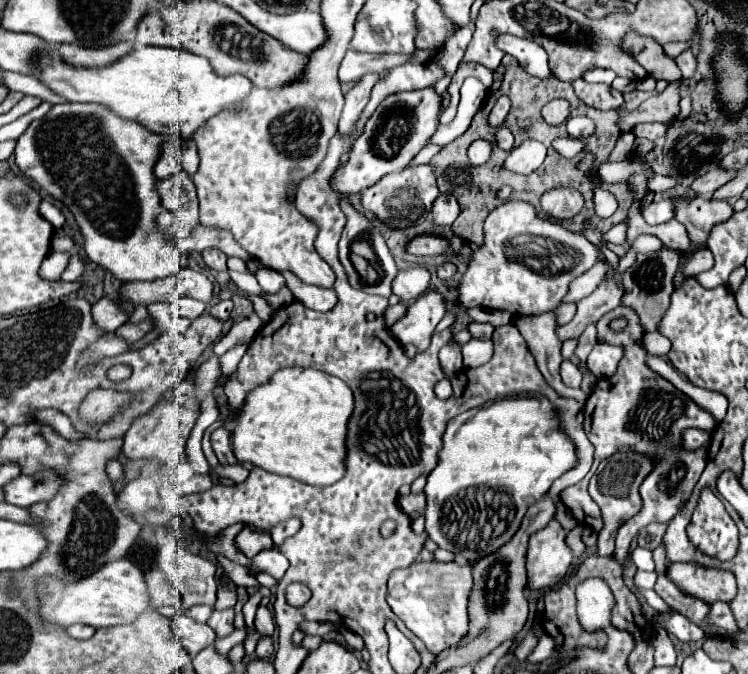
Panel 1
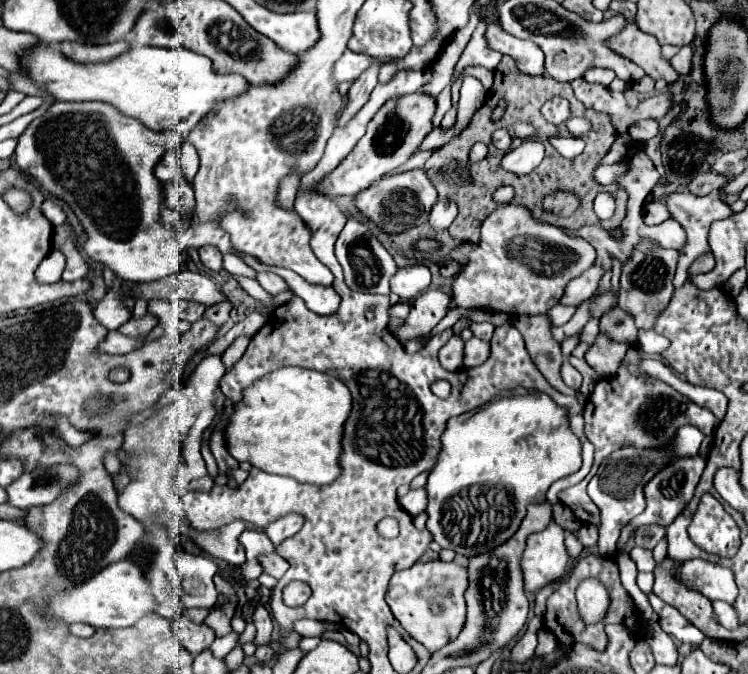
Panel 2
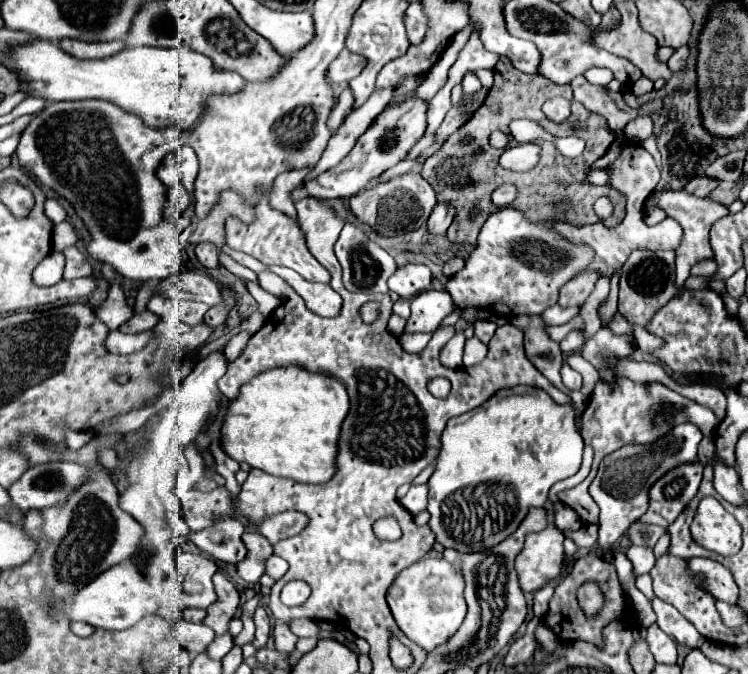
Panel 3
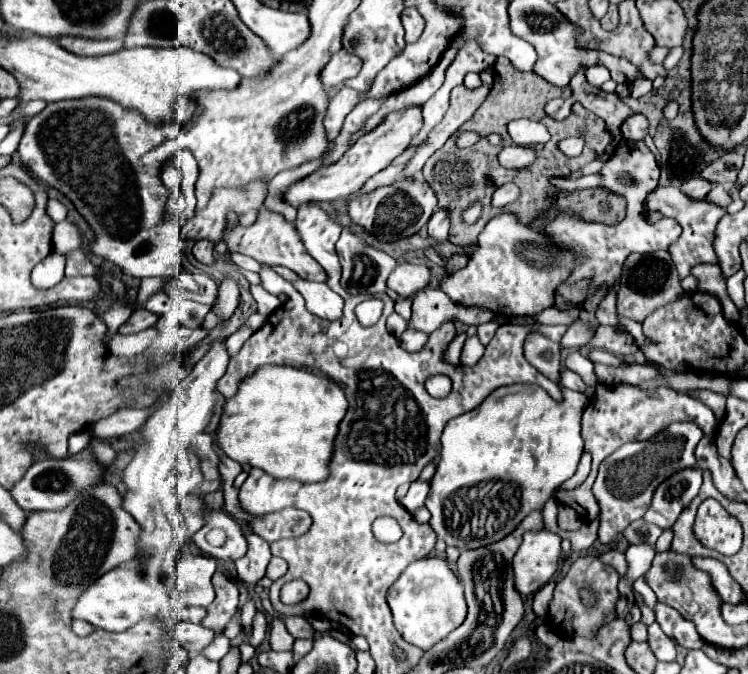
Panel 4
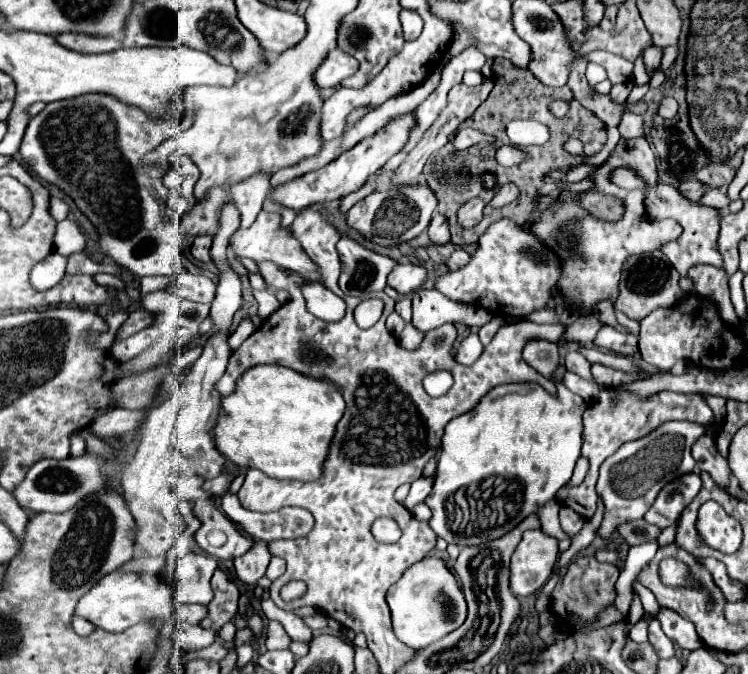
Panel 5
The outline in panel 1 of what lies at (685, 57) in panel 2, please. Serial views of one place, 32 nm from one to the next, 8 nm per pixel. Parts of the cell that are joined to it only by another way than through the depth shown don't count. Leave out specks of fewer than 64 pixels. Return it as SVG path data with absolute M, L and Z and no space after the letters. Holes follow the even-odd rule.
M686 48L680 56L674 58L674 62L678 64L678 68L680 68L680 72L682 72L684 78L690 78L694 74L694 70L696 70L696 60L694 60L692 48Z

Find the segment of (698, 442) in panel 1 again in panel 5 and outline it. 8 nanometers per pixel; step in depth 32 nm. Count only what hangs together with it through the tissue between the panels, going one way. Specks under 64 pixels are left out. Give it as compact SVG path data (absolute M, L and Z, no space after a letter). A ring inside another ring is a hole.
M668 422L640 440L626 442L622 448L616 450L616 454L604 460L604 464L600 466L596 492L602 496L606 510L598 534L610 538L616 532L618 524L642 518L648 512L648 508L654 504L660 488L668 484L668 480L682 476L684 472L692 472L696 462L690 454L690 446L702 434L706 434L706 426L702 424Z

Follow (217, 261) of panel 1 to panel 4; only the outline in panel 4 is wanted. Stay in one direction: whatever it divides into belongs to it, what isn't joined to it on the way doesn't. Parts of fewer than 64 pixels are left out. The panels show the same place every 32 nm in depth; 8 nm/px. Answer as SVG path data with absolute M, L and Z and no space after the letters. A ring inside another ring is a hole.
M202 238L202 240L196 240L194 248L192 248L192 254L196 256L198 262L202 264L214 264L214 242Z

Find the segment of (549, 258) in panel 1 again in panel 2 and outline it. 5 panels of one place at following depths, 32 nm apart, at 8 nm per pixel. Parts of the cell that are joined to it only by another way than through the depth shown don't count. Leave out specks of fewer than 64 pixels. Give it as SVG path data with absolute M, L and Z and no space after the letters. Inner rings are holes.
M504 204L498 206L484 220L480 244L470 252L470 258L462 272L452 280L452 304L464 310L478 308L486 312L504 312L512 316L544 314L548 308L558 304L564 286L594 264L594 258L596 252L586 240L566 236L558 226L532 220L530 210L524 206Z

